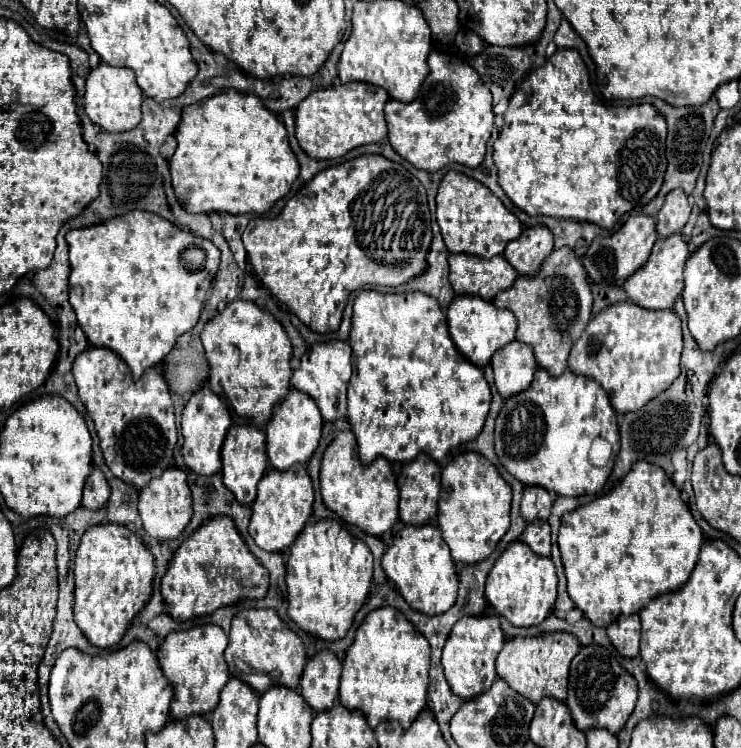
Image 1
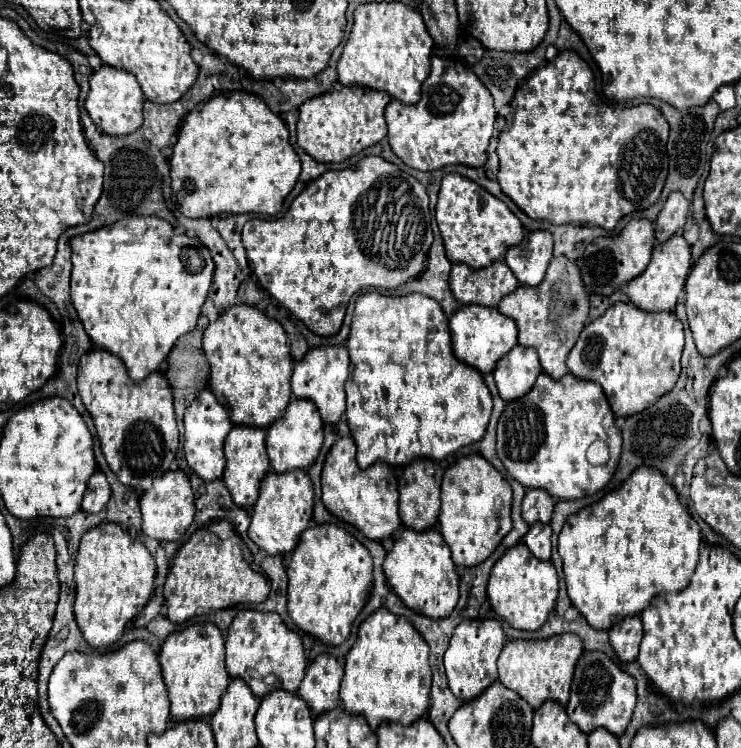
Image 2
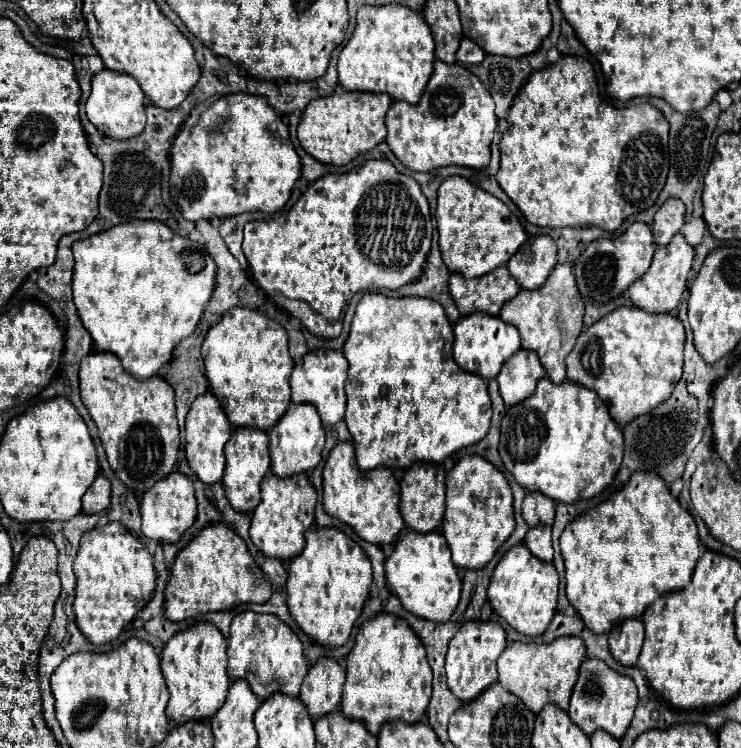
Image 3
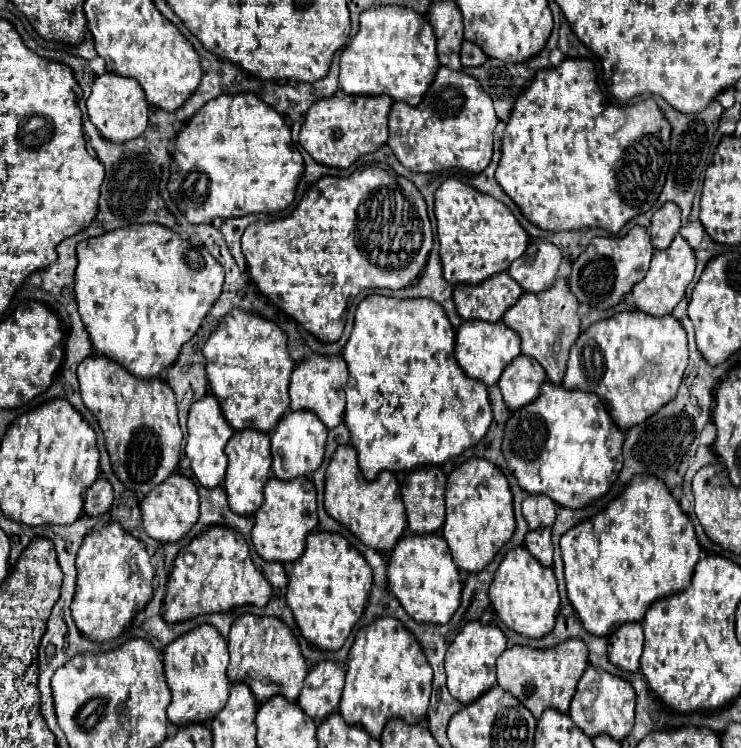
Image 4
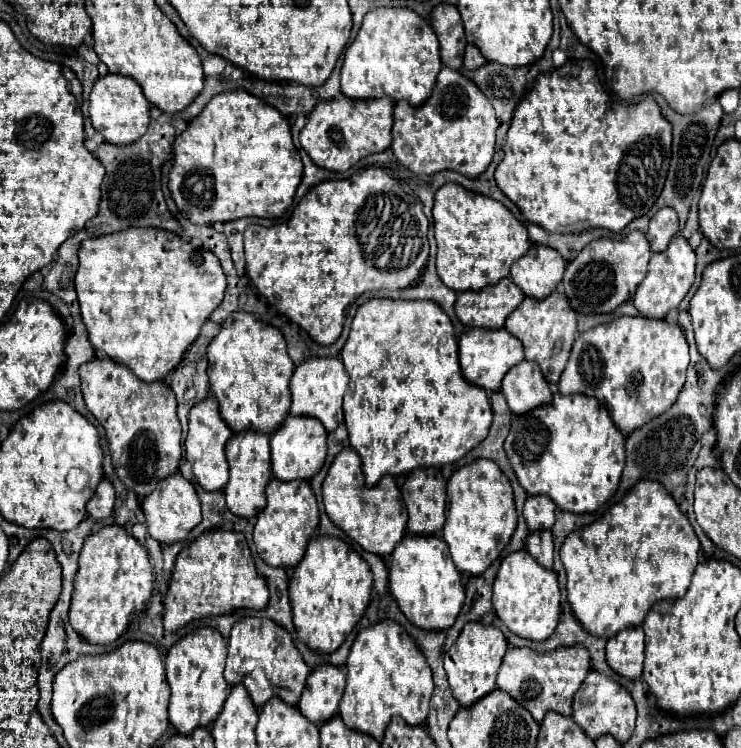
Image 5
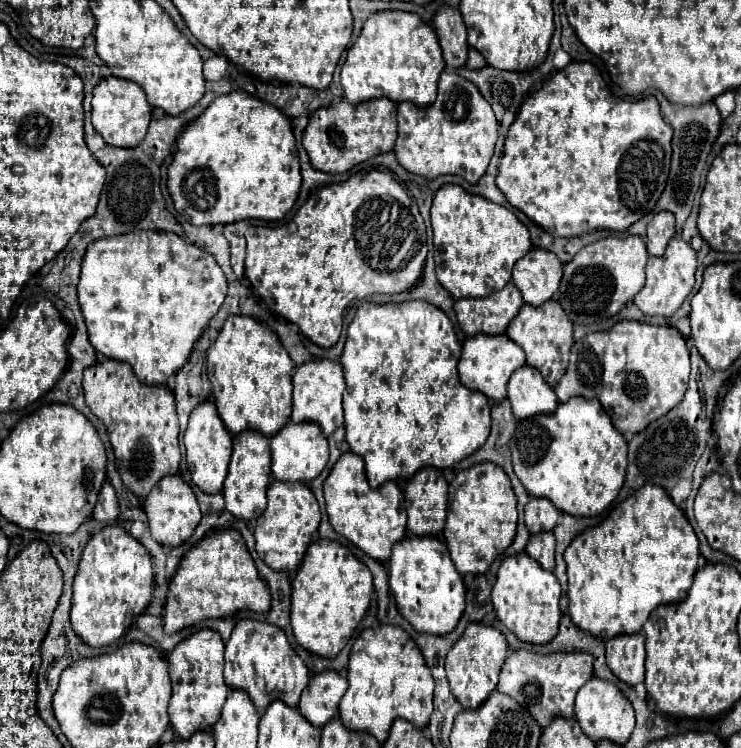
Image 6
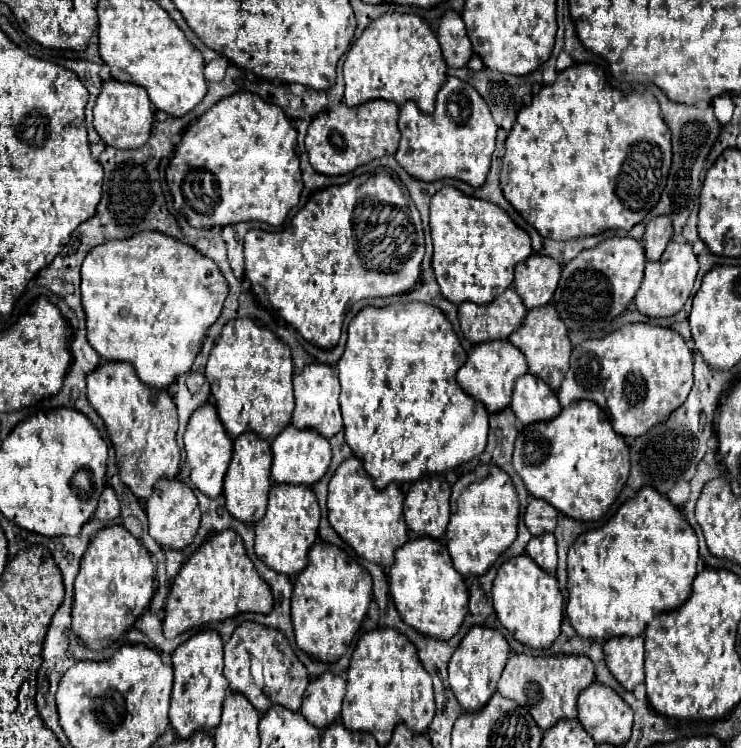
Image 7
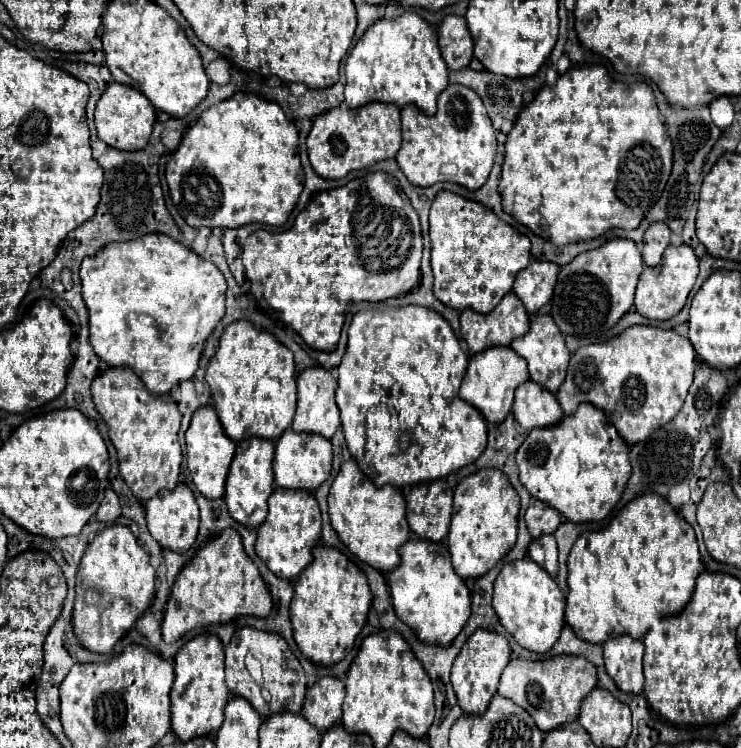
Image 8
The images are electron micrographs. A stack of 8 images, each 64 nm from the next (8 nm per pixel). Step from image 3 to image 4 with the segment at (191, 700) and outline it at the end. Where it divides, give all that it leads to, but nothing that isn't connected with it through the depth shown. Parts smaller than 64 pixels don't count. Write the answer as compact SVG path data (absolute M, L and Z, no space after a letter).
M202 624L170 642L164 650L164 674L172 692L168 720L176 726L212 720L226 704L232 686L226 676L226 666L228 644L212 624Z

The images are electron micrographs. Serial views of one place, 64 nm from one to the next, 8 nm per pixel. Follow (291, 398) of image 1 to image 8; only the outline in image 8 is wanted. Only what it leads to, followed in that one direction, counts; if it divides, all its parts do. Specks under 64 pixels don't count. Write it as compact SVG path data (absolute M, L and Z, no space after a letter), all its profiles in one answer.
M288 428L274 444L274 482L280 488L304 488L316 490L332 470L332 444L330 440L308 434L308 432L294 432Z

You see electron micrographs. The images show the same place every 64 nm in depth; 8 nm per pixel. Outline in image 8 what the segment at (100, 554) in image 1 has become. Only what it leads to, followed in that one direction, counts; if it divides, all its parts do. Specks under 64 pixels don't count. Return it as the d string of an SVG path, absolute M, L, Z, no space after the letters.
M106 526L86 548L76 576L76 602L72 628L78 640L92 652L106 654L118 638L150 608L156 592L156 570L148 562L148 552L128 526Z

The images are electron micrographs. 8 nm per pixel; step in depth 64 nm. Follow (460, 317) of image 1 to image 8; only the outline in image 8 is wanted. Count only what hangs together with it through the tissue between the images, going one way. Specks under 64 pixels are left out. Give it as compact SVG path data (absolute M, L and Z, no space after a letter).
M492 346L470 356L466 374L462 378L460 396L468 404L476 404L476 408L482 412L482 416L488 418L488 422L498 422L504 420L510 412L514 390L518 388L518 384L526 382L526 378L530 378L528 364L522 356L518 356L510 346Z

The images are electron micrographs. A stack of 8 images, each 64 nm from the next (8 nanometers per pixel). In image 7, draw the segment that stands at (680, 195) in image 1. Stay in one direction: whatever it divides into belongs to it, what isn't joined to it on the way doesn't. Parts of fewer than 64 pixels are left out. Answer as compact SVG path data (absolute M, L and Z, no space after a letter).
M656 216L646 224L646 232L642 238L646 258L648 260L658 260L662 252L666 250L666 244L672 238L672 220L670 216Z

